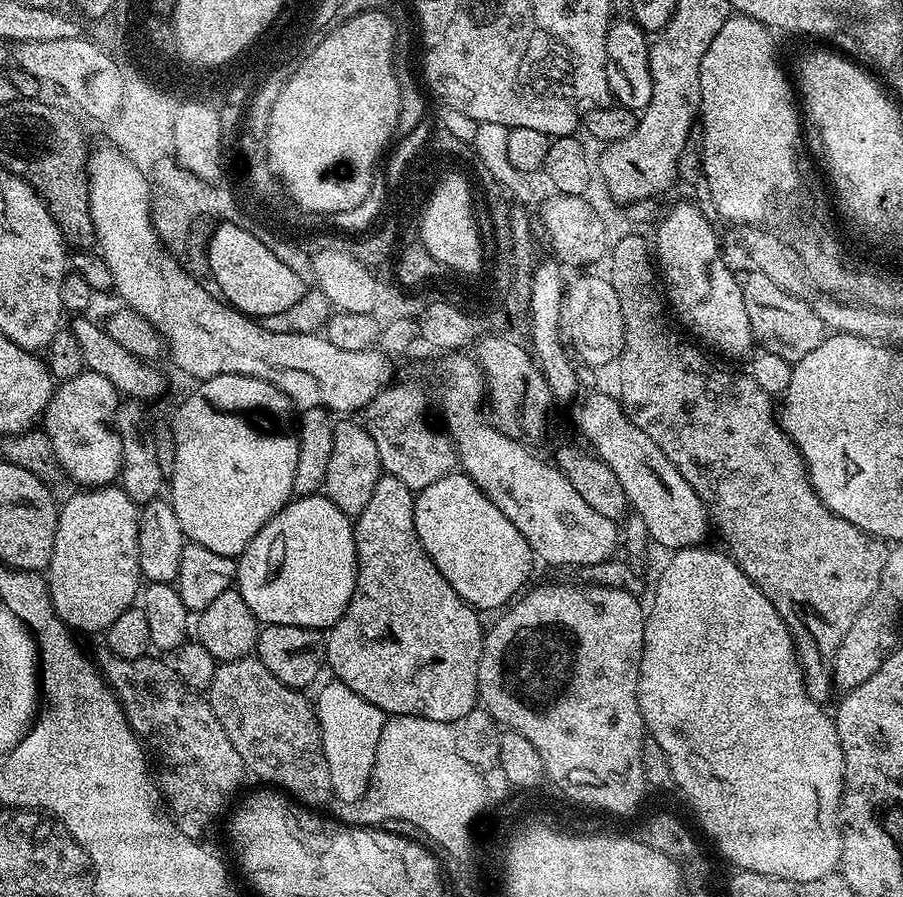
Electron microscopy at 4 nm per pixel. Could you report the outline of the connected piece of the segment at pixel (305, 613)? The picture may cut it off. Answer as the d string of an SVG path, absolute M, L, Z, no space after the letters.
M323 494L296 496L273 514L270 522L266 522L266 526L262 526L262 530L258 530L258 534L254 534L250 546L246 546L246 550L240 553L236 560L236 579L234 584L242 594L246 606L250 606L250 610L261 625L281 624L282 626L302 626L303 628L314 628L317 630L333 628L338 622L338 618L342 618L346 606L350 606L350 598L354 594L354 586L356 585L356 529L353 517L347 516L342 510L338 510L338 506L334 506L334 502L330 502L330 498Z

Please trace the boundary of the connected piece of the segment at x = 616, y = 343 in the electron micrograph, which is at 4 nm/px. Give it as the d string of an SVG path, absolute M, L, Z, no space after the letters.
M588 274L578 277L573 283L571 281L562 306L562 330L569 347L574 348L577 356L592 368L613 365L624 348L625 326L621 302L612 282L600 276Z

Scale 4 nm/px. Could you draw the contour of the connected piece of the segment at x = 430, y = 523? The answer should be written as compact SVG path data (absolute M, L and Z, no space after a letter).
M463 471L451 472L422 489L414 506L414 526L426 554L430 554L442 578L446 578L457 594L477 610L503 609L509 602L515 601L529 583L528 575L534 565L531 546L522 534L518 534L518 526L514 526L514 522L510 522L510 518L506 518L506 514L502 514L502 510L498 510L498 506L494 506L494 502L490 502L490 498L486 498L486 494L482 494L480 487Z

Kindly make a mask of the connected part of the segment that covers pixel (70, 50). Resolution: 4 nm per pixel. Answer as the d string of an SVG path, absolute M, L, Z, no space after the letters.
M83 35L75 36L74 38L62 38L61 40L55 40L54 42L19 42L14 48L14 64L17 64L22 71L28 76L33 76L36 80L49 80L56 88L61 88L62 91L68 95L68 100L72 104L77 104L82 111L85 112L85 117L89 121L92 121L96 116L108 116L108 112L112 112L112 108L116 108L116 104L120 104L120 72L116 72L116 64L112 58L112 53L107 52L99 46L93 39L87 38Z

